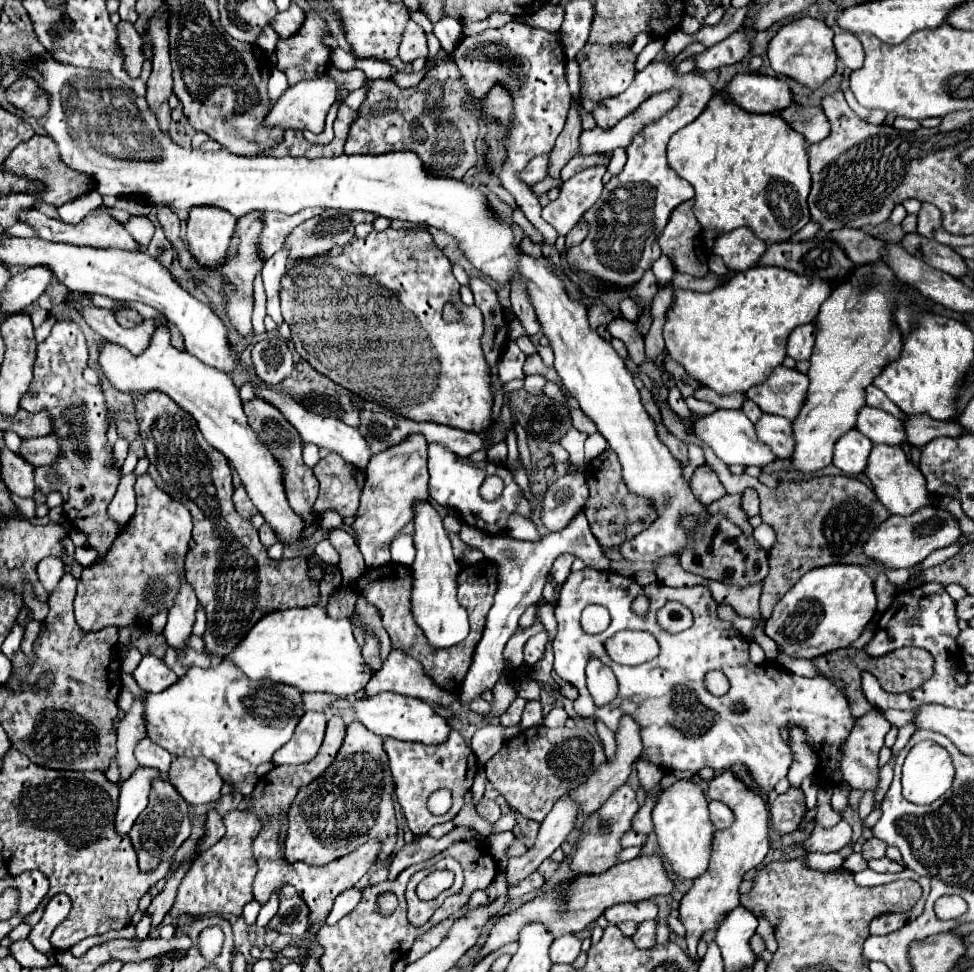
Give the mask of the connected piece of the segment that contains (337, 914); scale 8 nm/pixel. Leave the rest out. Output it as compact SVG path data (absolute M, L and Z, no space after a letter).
M352 886L352 888L344 890L344 892L336 898L334 908L332 908L332 912L328 914L328 918L324 920L324 924L336 924L338 920L342 920L346 914L350 914L350 912L358 906L360 900L362 900L362 890L360 890L360 888Z

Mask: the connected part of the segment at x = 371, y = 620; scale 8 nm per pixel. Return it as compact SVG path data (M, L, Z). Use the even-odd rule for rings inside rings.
M358 596L356 600L356 610L360 614L360 618L376 632L376 636L380 638L380 644L382 644L382 660L386 660L388 652L392 650L392 644L390 644L390 638L388 634L384 632L384 626L382 626L382 616L378 612L378 608L374 608L374 604L366 602L362 596Z

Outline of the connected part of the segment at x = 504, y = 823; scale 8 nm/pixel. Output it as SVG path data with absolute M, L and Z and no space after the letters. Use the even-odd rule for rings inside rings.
M508 812L508 814L504 814L504 816L496 822L496 826L492 826L492 830L504 832L504 830L512 830L514 826L516 826L516 816L514 816L514 812Z

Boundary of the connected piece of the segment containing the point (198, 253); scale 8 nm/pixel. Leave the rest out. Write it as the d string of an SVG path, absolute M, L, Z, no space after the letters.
M198 206L190 210L186 244L198 264L204 268L220 268L226 248L236 228L236 218L220 208Z

